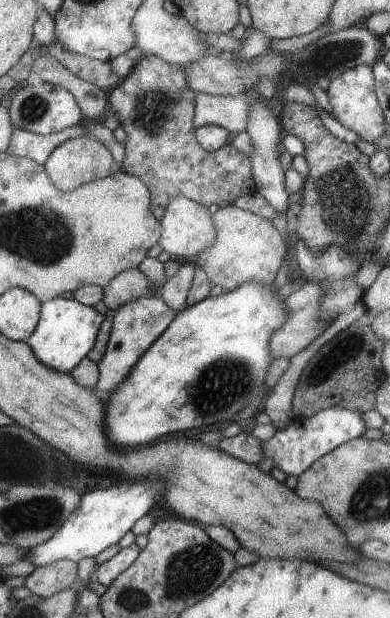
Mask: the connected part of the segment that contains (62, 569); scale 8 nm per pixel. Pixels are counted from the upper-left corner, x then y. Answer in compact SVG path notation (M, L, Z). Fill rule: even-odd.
M59 560L43 567L36 567L26 577L25 587L39 597L51 597L66 590L77 578L77 563L73 560Z

